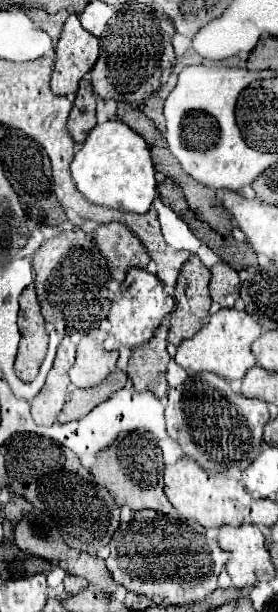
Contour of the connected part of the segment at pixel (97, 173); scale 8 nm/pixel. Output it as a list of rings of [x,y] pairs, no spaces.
[[[106,121],[96,125],[88,133],[82,149],[74,155],[70,171],[78,191],[94,205],[132,213],[146,213],[152,207],[156,195],[156,171],[148,143],[122,121]]]

